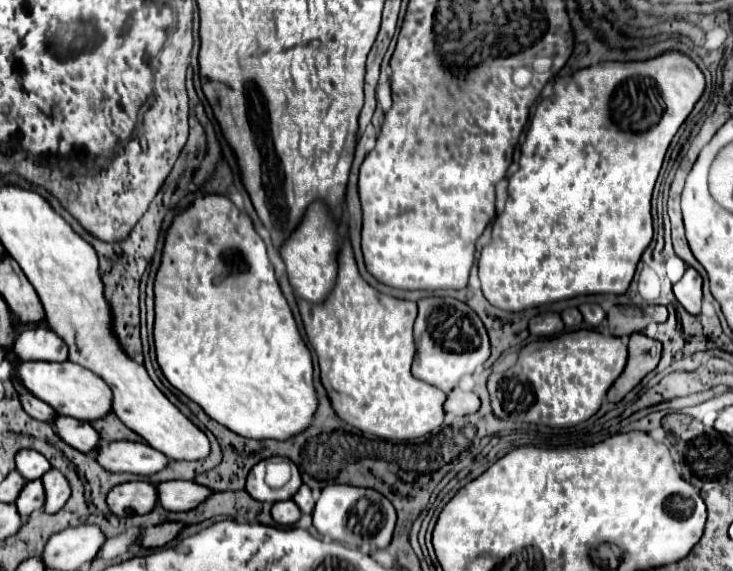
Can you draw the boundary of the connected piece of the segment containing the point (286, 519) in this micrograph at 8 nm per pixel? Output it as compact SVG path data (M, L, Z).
M289 499L289 501L279 501L279 503L275 503L273 509L271 509L271 515L273 515L273 519L275 519L279 525L291 527L291 525L295 525L295 523L299 521L301 511L299 511L299 507Z

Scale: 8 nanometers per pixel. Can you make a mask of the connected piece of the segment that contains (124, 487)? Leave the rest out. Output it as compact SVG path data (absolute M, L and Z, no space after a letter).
M145 481L121 483L121 485L111 487L111 491L107 493L107 507L117 517L149 513L155 505L157 505L155 485L145 483Z

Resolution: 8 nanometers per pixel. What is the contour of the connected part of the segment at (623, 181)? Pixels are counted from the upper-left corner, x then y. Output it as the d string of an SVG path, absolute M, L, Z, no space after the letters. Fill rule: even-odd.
M671 51L657 59L643 61L643 63L599 63L599 65L581 69L571 77L557 79L553 89L555 89L553 105L549 105L549 99L543 99L535 109L535 115L533 115L529 131L527 131L527 139L521 145L523 153L519 157L519 169L509 179L509 187L507 187L509 197L505 203L505 211L495 219L491 241L489 241L489 245L485 245L481 249L481 255L479 255L479 279L481 279L483 295L491 305L495 305L503 311L525 311L525 309L541 307L547 303L571 299L577 295L597 295L597 293L623 295L629 289L629 283L633 279L639 257L645 251L645 247L651 243L651 237L653 237L651 193L653 193L661 163L665 159L667 147L669 147L671 139L675 137L677 129L683 125L683 121L691 113L693 105L699 101L699 97L705 89L705 77L689 57Z

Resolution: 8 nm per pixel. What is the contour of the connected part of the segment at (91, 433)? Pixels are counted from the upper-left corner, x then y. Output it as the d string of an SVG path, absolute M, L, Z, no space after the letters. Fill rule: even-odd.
M59 415L59 419L55 419L55 427L57 427L61 439L65 443L69 443L71 447L75 447L77 451L91 453L91 451L99 449L101 435L87 421Z

